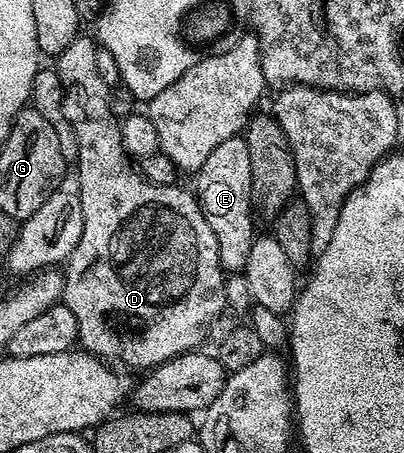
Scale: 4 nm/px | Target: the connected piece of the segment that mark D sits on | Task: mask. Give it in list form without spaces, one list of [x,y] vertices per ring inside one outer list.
[[[87,34],[77,36],[76,40],[70,42],[70,46],[66,46],[66,50],[60,53],[54,64],[56,71],[62,78],[65,97],[71,103],[73,100],[84,111],[81,116],[73,115],[71,117],[78,138],[78,158],[74,168],[75,171],[80,171],[78,191],[82,202],[82,238],[78,238],[78,246],[74,246],[74,250],[69,254],[66,261],[66,267],[63,269],[64,294],[62,302],[70,308],[74,318],[77,319],[78,344],[83,351],[90,352],[93,356],[99,356],[105,362],[115,362],[128,370],[133,370],[132,368],[151,370],[158,364],[165,364],[170,358],[181,356],[183,352],[199,349],[203,345],[200,343],[203,342],[208,327],[223,314],[224,307],[228,304],[228,296],[224,293],[226,273],[224,267],[220,265],[218,238],[214,238],[214,230],[210,230],[210,222],[206,222],[206,218],[202,214],[199,199],[189,189],[188,193],[186,189],[178,188],[179,186],[175,183],[160,185],[148,180],[138,171],[137,165],[124,151],[120,137],[120,125],[117,117],[113,116],[110,110],[110,98],[108,97],[110,86],[106,82],[102,82],[102,78],[98,74],[98,44],[93,37],[92,40]]]

